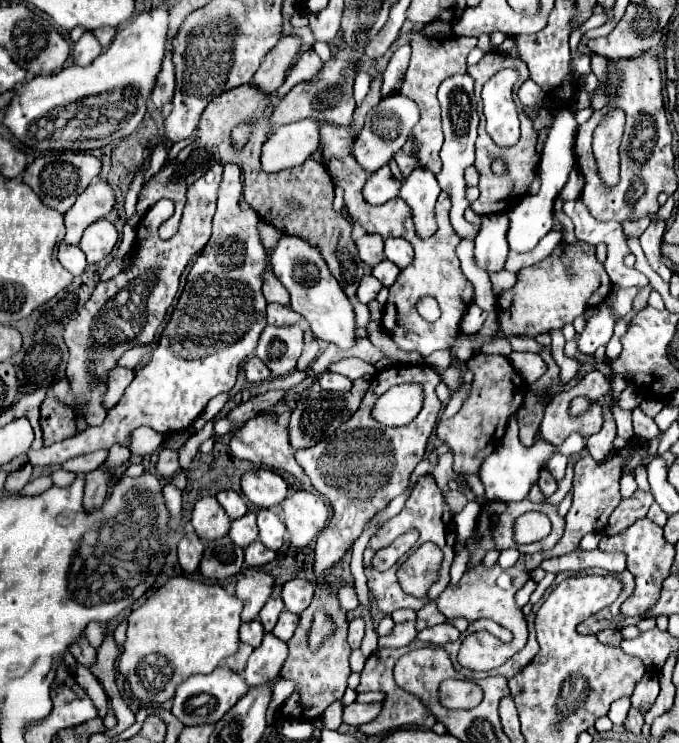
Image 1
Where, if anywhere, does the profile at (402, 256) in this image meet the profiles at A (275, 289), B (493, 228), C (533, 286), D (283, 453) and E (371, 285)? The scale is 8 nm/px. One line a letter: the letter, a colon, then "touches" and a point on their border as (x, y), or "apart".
A: apart
B: apart
C: apart
D: apart
E: apart

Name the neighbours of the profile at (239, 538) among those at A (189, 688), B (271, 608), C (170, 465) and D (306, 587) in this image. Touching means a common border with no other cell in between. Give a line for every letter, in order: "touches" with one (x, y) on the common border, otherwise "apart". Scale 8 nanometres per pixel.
A: apart
B: apart
C: apart
D: apart

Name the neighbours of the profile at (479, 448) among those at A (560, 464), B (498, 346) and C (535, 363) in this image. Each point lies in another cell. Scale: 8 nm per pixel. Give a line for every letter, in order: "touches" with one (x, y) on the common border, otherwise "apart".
A: apart
B: touches (494, 353)
C: touches (517, 372)

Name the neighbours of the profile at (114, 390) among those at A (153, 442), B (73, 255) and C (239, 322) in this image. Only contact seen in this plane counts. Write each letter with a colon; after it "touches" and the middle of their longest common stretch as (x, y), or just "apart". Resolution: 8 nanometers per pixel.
A: apart
B: apart
C: touches (125, 389)

